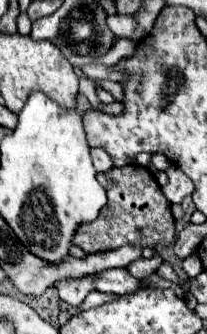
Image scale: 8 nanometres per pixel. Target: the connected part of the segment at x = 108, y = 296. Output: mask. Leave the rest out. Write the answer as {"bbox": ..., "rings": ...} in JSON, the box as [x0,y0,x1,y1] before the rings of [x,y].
{"bbox":[59,291,117,316],"rings":[[[93,291],[85,298],[85,301],[81,304],[80,307],[74,308],[74,307],[69,306],[64,301],[60,301],[59,309],[66,310],[71,316],[74,316],[74,315],[80,314],[83,311],[92,309],[93,307],[102,305],[103,303],[112,301],[116,297],[117,295],[115,294]]]}

